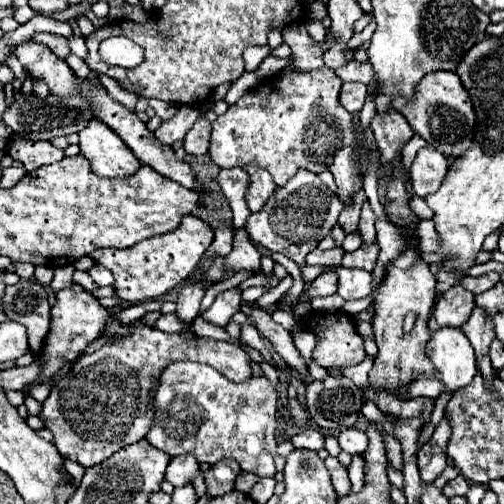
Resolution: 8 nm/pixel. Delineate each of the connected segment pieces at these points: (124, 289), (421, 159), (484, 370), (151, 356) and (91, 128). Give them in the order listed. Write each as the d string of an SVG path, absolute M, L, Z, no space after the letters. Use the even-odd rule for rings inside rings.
M185 216L185 220L181 220L181 226L169 234L141 240L125 250L95 250L91 258L99 266L113 272L115 280L111 286L115 288L117 298L121 298L123 302L143 302L163 296L179 282L189 278L211 242L213 230L209 228L209 224L197 216Z
M431 146L419 150L409 170L413 192L417 196L433 194L443 184L447 170L449 170L449 160L445 154L433 150Z
M473 308L469 320L461 326L461 330L465 332L465 336L471 340L473 348L475 348L475 356L477 356L477 366L485 378L485 384L491 384L493 380L493 366L489 360L489 344L495 340L495 330L493 330L493 322L487 316L485 310L481 308Z
M109 316L101 334L107 344L91 354L83 354L69 374L59 378L43 402L39 418L55 436L55 446L63 458L75 460L83 468L97 466L123 446L143 440L153 422L153 382L157 388L161 372L173 362L201 362L219 370L231 382L251 378L249 356L235 344L211 338L185 342L179 334L167 334L141 320L123 324ZM127 328L133 328L129 334Z
M91 120L87 128L79 132L79 138L81 154L89 158L97 176L125 178L143 166L131 148L101 120Z

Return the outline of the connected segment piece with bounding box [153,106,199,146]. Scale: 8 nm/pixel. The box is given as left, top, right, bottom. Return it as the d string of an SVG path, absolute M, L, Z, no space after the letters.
M181 106L177 114L171 120L165 120L153 134L159 142L171 146L173 142L185 138L185 134L189 132L197 116L199 116L199 110L195 106Z

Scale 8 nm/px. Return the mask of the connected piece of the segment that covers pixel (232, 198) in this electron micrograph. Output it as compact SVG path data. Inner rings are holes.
M229 168L219 170L217 182L233 210L233 232L245 226L245 218L249 216L249 210L245 206L245 186L249 186L249 176L243 168Z

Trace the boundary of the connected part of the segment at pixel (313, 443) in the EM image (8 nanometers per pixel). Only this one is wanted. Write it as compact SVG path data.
M307 428L305 432L301 432L301 434L297 434L297 436L293 436L293 446L295 448L305 448L305 450L321 450L325 444L325 438L323 438L323 434L319 432L319 430L313 430L313 428Z

